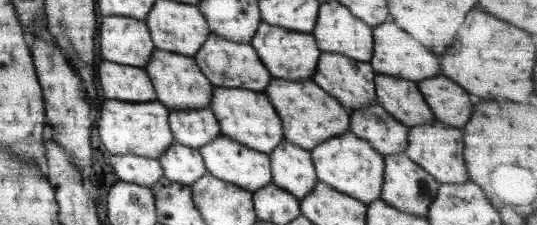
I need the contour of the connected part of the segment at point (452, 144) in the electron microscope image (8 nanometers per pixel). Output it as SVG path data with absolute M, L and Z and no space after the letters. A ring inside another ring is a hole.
M436 119L433 122L418 124L408 129L407 146L404 154L417 166L420 166L429 176L432 176L440 184L461 184L468 181L465 170L461 142L461 132L452 126L447 126Z

